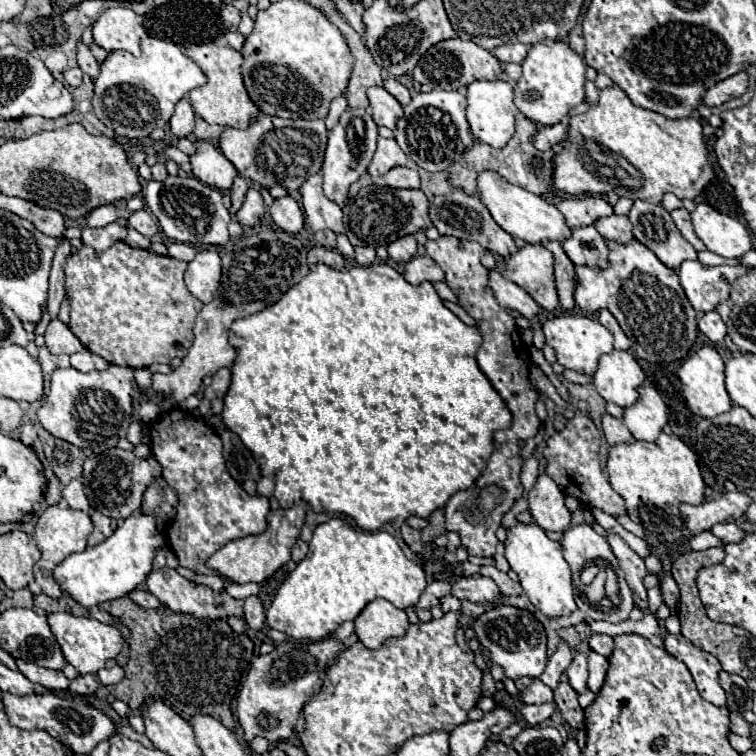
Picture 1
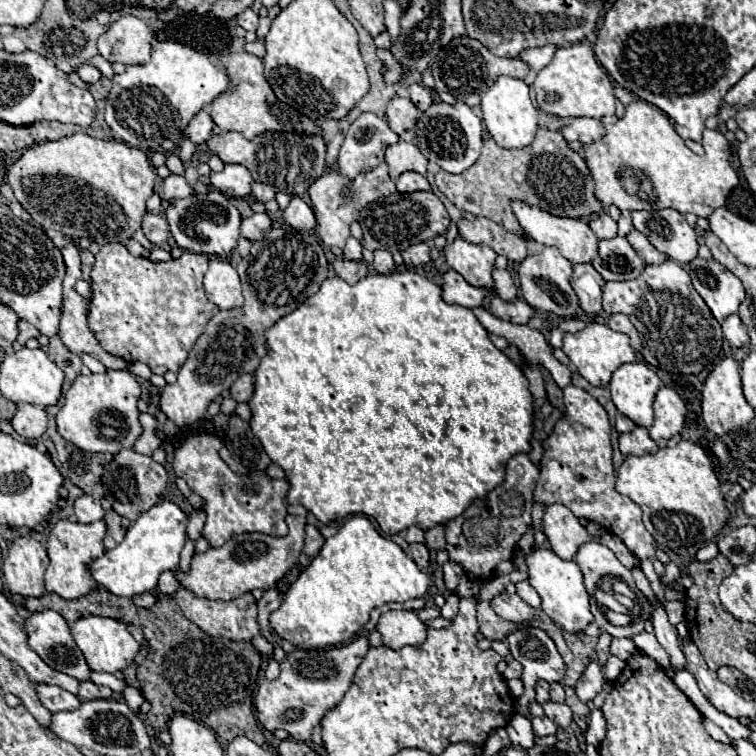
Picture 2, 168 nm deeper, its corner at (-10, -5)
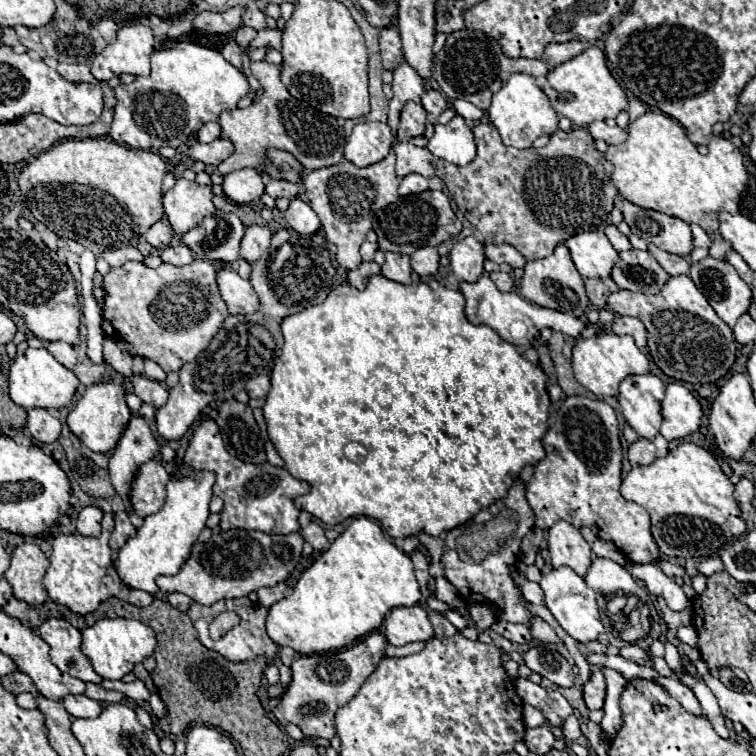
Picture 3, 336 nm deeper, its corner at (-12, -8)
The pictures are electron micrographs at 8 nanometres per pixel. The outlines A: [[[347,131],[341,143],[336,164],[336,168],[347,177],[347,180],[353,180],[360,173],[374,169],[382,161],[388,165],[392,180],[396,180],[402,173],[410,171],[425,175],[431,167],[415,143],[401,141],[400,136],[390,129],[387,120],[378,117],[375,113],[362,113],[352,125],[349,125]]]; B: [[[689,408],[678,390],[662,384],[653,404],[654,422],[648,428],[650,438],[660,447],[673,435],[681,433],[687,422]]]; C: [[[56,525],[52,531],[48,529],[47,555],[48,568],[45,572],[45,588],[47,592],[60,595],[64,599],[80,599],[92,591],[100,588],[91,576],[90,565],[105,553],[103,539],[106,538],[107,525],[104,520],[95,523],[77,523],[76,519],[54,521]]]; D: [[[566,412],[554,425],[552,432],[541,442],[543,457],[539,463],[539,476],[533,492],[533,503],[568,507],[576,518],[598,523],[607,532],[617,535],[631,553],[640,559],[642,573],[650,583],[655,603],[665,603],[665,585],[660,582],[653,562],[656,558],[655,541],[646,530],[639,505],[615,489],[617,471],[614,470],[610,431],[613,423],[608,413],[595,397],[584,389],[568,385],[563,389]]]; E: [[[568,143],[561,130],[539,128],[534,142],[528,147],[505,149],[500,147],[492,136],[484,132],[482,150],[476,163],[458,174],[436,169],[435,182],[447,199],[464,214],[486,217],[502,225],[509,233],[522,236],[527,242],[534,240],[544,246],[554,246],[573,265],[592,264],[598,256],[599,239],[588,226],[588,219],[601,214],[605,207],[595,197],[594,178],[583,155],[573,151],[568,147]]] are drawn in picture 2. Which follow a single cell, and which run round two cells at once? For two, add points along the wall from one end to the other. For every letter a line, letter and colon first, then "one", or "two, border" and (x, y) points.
A: two, border (400, 140), (390, 144), (385, 149), (385, 160)
B: one
C: one
D: one
E: two, border (587, 219), (557, 216), (524, 200), (513, 200), (511, 211), (531, 239)

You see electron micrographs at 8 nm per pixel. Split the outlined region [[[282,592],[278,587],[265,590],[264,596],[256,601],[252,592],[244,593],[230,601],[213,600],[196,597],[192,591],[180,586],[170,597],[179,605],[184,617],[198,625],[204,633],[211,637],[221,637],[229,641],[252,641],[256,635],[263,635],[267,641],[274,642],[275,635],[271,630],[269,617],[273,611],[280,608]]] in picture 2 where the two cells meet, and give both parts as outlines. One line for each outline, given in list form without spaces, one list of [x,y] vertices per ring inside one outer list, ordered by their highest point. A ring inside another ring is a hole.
[[[180,586],[171,599],[179,605],[179,609],[184,613],[184,617],[195,625],[198,625],[204,633],[211,637],[221,637],[229,641],[252,641],[256,635],[262,635],[260,624],[257,621],[258,607],[252,592],[244,593],[240,597],[230,599],[230,601],[213,600],[196,597],[192,591]]]
[[[278,587],[265,590],[264,596],[257,601],[258,617],[257,621],[260,624],[263,636],[269,642],[275,641],[275,635],[271,630],[269,617],[273,611],[280,608],[282,600],[282,592],[278,590]]]

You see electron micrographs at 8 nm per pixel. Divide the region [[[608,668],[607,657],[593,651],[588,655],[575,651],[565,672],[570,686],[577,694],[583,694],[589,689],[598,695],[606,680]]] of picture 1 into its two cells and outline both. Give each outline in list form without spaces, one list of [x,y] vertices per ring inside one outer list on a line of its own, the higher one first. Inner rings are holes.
[[[575,651],[572,662],[565,670],[568,675],[568,682],[577,694],[583,694],[587,690],[587,681],[589,677],[589,666],[587,655]]]
[[[591,651],[587,655],[587,661],[589,666],[587,689],[598,695],[606,680],[606,674],[609,668],[608,659],[605,656],[601,656],[601,654]]]

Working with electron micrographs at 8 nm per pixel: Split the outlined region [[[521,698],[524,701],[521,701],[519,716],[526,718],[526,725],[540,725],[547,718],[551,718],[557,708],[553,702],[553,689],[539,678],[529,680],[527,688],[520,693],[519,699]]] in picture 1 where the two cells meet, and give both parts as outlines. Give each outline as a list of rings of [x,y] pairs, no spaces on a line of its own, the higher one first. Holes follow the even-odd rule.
[[[534,678],[529,680],[527,688],[520,693],[522,705],[544,704],[553,701],[553,689],[550,689],[542,680]]]
[[[553,701],[544,704],[522,705],[519,708],[519,716],[520,718],[522,716],[526,718],[524,724],[536,726],[547,720],[547,718],[551,718],[556,708],[556,703]]]

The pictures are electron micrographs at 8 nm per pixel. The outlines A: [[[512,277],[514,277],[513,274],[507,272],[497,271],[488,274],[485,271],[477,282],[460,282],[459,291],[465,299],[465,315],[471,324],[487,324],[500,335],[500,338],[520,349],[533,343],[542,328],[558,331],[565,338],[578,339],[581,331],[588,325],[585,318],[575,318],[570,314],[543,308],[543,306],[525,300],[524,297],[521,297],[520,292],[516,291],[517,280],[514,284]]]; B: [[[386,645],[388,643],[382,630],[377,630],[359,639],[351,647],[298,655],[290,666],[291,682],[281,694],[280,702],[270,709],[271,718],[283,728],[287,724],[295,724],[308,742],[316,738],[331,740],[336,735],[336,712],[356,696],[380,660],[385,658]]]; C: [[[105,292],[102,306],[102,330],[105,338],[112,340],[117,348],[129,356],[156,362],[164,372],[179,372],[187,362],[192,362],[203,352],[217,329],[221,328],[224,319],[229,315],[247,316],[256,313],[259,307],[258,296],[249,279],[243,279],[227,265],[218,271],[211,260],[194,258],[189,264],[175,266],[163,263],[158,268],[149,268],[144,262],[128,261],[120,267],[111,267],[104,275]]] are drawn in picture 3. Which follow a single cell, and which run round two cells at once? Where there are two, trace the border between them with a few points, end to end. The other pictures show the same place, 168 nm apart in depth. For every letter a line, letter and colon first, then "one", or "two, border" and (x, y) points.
A: two, border (489, 274), (489, 279), (501, 291), (509, 292), (513, 289), (515, 290)
B: one
C: two, border (217, 272), (215, 276), (217, 289), (229, 314)

